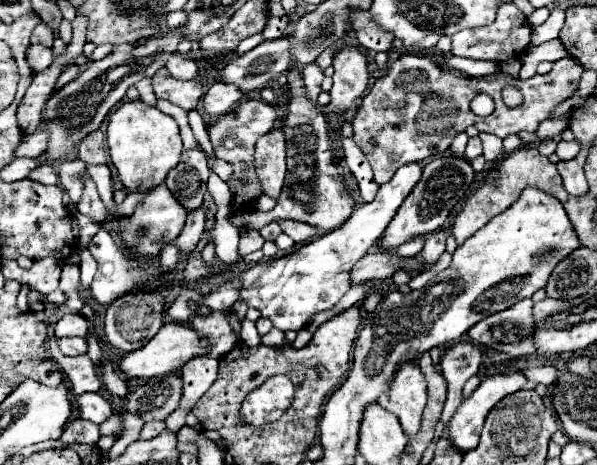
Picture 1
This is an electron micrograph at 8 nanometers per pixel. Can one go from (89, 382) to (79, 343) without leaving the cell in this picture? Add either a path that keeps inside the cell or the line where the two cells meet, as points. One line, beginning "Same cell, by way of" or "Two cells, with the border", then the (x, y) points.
Two cells, with the border (59, 338), (59, 340), (57, 341), (57, 345), (59, 345), (59, 349), (66, 356), (78, 357), (87, 354)

